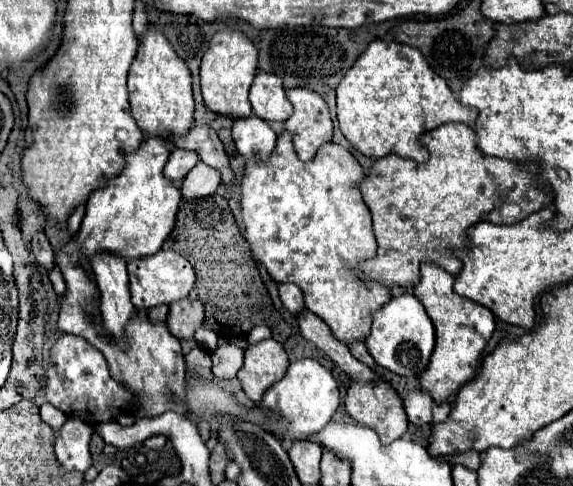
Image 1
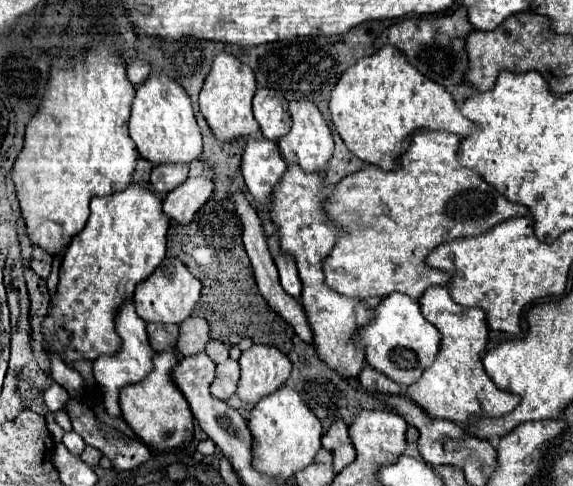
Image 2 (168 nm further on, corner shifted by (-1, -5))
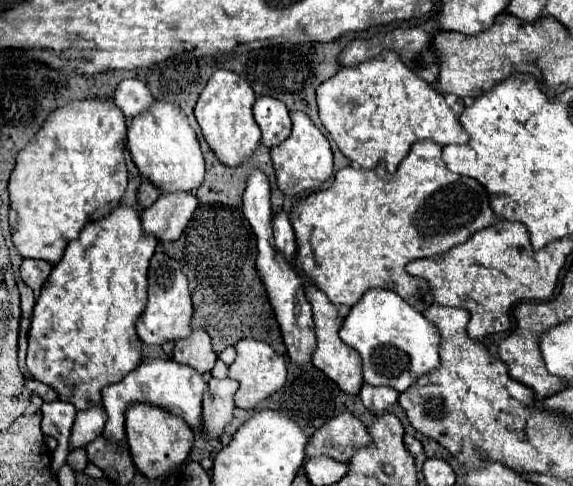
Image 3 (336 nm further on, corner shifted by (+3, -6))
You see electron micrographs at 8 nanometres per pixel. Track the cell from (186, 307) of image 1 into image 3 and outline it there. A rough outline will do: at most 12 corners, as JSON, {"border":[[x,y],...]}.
{"border":[[194,329],[178,339],[174,361],[206,373],[216,363],[210,337]]}

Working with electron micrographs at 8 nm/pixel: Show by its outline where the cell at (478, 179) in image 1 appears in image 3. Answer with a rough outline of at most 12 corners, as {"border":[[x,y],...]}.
{"border":[[438,143],[344,167],[296,203],[296,261],[334,305],[496,223]]}

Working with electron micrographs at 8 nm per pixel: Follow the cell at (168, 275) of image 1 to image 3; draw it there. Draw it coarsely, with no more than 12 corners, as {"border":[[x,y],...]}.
{"border":[[154,255],[148,305],[136,321],[152,345],[192,331],[192,297],[178,261]]}

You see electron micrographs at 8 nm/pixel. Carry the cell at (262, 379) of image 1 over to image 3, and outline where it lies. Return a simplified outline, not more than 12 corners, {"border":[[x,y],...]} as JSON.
{"border":[[256,339],[236,343],[228,377],[236,407],[254,409],[286,383],[284,357]]}

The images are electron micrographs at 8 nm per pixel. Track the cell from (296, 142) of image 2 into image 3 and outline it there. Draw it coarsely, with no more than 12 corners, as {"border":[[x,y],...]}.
{"border":[[302,111],[272,147],[280,191],[318,189],[332,175],[324,133]]}

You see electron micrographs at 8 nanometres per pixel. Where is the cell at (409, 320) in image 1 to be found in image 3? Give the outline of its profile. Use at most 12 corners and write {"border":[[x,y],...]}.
{"border":[[366,291],[340,339],[364,383],[400,393],[440,365],[438,329]]}

